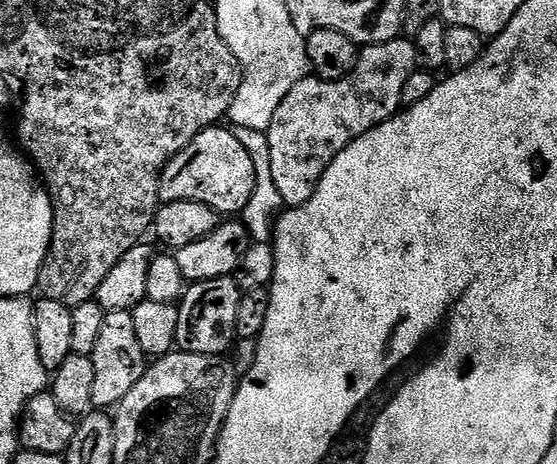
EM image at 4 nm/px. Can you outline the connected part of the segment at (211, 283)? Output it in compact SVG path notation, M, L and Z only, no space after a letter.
M233 277L204 280L185 287L177 303L177 349L184 354L225 355L225 350L236 342L236 308L240 308L243 291L238 289Z

